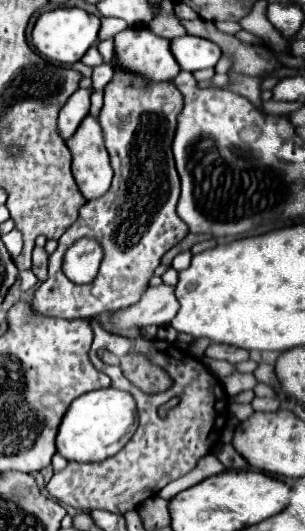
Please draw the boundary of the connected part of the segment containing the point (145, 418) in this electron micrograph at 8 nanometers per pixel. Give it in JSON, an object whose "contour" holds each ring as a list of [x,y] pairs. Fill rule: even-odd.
{"contour":[[[86,318],[88,324],[94,330],[94,342],[88,352],[90,362],[110,376],[112,388],[126,390],[134,396],[136,408],[138,408],[138,428],[130,442],[112,458],[106,458],[104,462],[96,464],[80,464],[80,462],[68,462],[68,466],[54,474],[48,482],[46,490],[52,498],[56,498],[62,504],[68,504],[78,510],[108,510],[114,514],[126,514],[128,510],[138,508],[144,500],[150,496],[156,496],[168,482],[188,474],[196,462],[210,454],[222,436],[222,428],[228,418],[228,406],[230,398],[224,390],[224,386],[218,382],[218,378],[206,368],[204,362],[194,358],[190,352],[180,350],[172,342],[152,338],[124,338],[118,334],[112,334],[104,330],[104,326],[96,318]],[[100,348],[110,350],[116,356],[124,356],[128,352],[142,352],[146,354],[154,364],[164,366],[164,370],[174,378],[174,386],[162,394],[144,394],[136,386],[132,386],[130,380],[122,374],[120,366],[108,366],[104,364],[96,352]],[[170,398],[178,398],[178,406],[168,412],[166,418],[160,418],[158,408],[166,404]]]}

